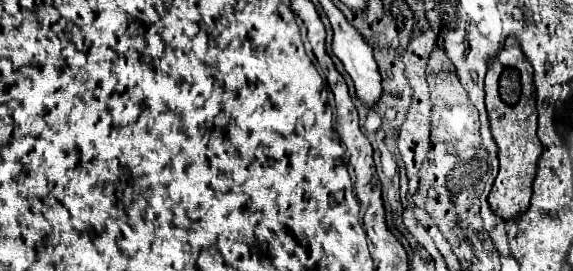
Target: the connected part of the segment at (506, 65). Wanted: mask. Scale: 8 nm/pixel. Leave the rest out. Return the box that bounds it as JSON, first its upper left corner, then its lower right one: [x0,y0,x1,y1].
[486,36,542,220]

